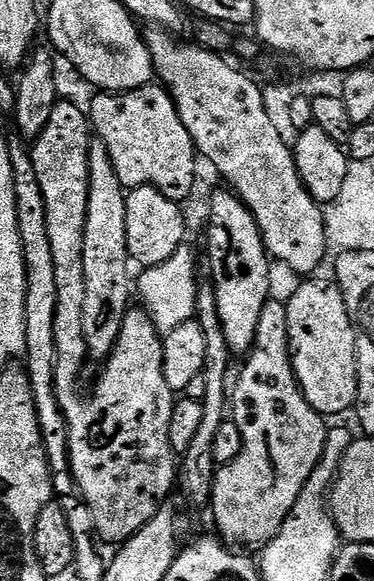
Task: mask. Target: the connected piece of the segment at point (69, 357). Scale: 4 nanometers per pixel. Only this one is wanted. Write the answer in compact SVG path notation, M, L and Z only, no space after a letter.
M61 99L54 106L54 114L50 114L50 122L46 122L46 130L42 130L42 134L31 145L32 161L34 162L34 171L38 174L38 183L42 186L42 198L46 198L46 227L50 233L50 247L54 253L54 270L56 271L58 285L58 310L54 318L54 338L58 346L58 358L56 359L56 397L60 403L60 409L64 411L64 417L68 423L70 430L70 466L72 467L72 477L76 480L79 499L90 510L90 514L94 514L94 526L96 527L96 535L101 541L104 540L111 546L119 546L128 540L134 534L138 534L138 530L142 530L142 526L146 526L146 522L150 522L150 518L154 518L154 514L158 514L160 509L165 507L167 498L178 484L178 456L173 452L170 446L170 414L172 413L172 405L174 403L174 394L170 390L170 386L166 386L166 374L162 374L162 354L164 353L164 341L162 334L156 328L151 316L143 310L129 311L126 322L122 326L122 334L118 334L118 342L114 346L114 350L109 354L107 360L103 361L100 372L100 377L96 380L96 389L93 390L92 396L84 396L84 392L80 389L80 375L84 372L84 360L89 359L88 347L84 341L82 334L82 302L84 301L84 275L82 274L82 238L84 237L84 227L86 226L86 202L88 201L88 145L90 143L90 116L87 111L84 112L76 104L71 104L70 101Z

